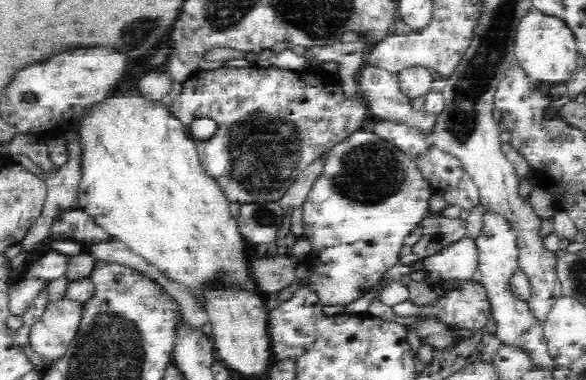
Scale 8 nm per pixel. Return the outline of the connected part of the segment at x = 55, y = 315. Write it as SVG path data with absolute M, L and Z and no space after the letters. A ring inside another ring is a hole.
M69 299L51 301L41 319L30 327L29 345L43 363L61 359L75 339L81 321L82 304Z

